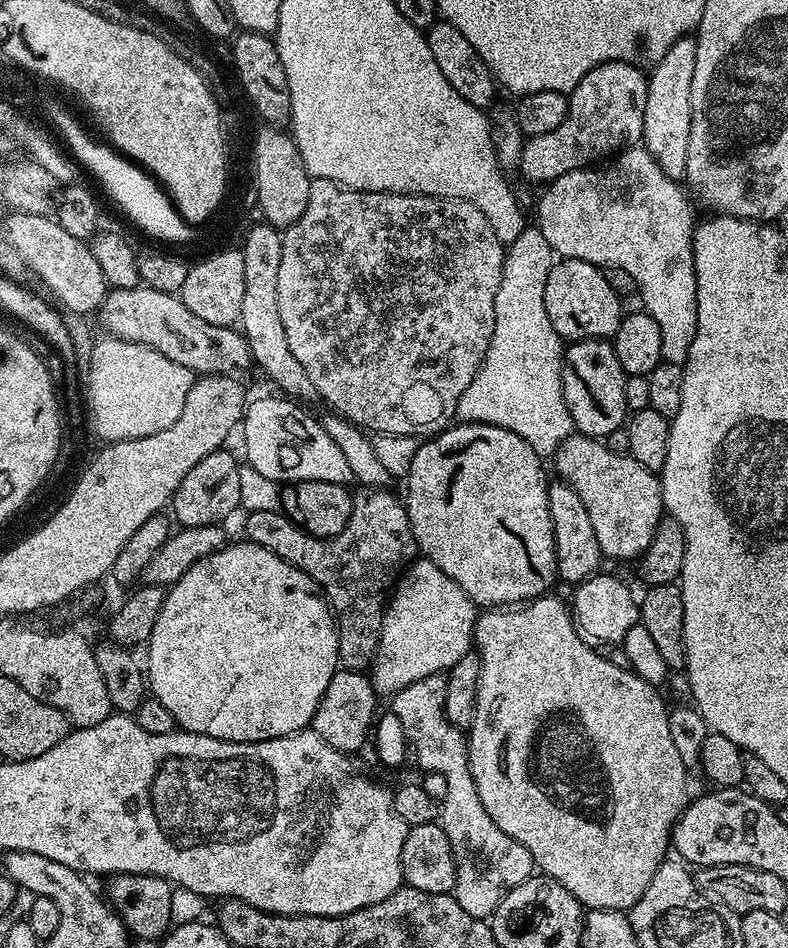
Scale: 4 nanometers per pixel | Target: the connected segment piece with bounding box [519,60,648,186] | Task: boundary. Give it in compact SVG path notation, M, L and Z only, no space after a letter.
M615 60L590 70L570 93L568 116L558 130L525 139L519 175L532 184L547 186L562 178L562 174L570 174L570 170L595 165L625 148L639 145L644 139L648 76L636 66Z

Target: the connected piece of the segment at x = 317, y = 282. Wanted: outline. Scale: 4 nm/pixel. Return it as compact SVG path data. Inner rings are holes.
M313 179L302 218L283 229L282 237L278 269L279 317L286 330L287 345L294 358L298 358L302 370L306 370L310 382L314 382L317 397L321 401L324 399L335 415L372 434L432 438L449 427L456 415L458 400L470 386L494 334L494 302L498 282L502 282L506 246L498 242L498 234L490 230L486 214L482 214L482 210L478 210L478 206L469 200L447 200L406 192L359 192L329 180Z

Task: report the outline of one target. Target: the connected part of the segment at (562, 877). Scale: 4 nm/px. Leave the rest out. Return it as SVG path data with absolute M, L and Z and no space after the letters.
M556 594L537 596L519 606L496 606L481 611L476 618L474 644L480 657L480 677L474 718L466 730L466 739L470 774L478 790L478 798L482 798L482 806L486 806L486 814L490 814L494 826L498 826L502 834L510 834L514 842L522 842L522 846L530 850L533 865L543 875L570 890L570 894L574 894L576 901L585 909L601 908L615 912L630 910L638 898L646 894L646 886L650 886L654 870L658 870L660 863L669 855L672 827L690 803L690 773L682 766L682 758L678 758L678 749L670 739L670 708L664 705L660 697L661 689L638 678L638 674L634 674L623 663L615 664L599 656L596 653L599 651L576 633L569 605L565 601L563 604Z

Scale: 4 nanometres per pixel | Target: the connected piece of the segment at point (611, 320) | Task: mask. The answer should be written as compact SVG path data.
M557 259L546 278L544 298L550 326L560 335L561 340L602 340L615 337L622 315L620 297L606 282L603 271L597 265L581 260Z

